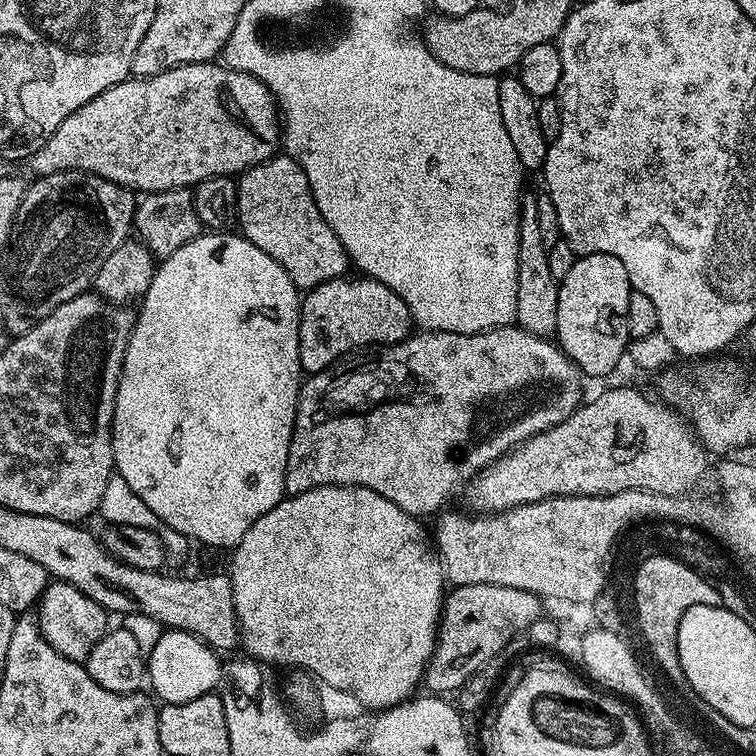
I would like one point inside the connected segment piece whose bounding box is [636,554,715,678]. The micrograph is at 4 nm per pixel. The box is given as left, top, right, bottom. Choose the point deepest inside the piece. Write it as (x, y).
(668, 587)

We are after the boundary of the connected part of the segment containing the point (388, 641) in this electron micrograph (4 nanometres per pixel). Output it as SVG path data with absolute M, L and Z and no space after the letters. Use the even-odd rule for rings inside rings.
M327 484L299 492L297 496L285 495L283 500L274 506L242 538L236 543L232 556L232 597L236 611L236 626L238 640L251 659L261 665L289 664L292 670L307 670L314 673L322 682L330 682L338 690L348 693L349 697L364 703L368 710L383 710L393 708L396 704L403 704L421 687L424 679L424 670L428 667L428 660L436 648L436 634L440 623L440 610L446 595L446 581L444 567L440 564L440 557L434 547L433 541L424 533L419 519L406 510L394 506L390 498L382 498L369 488L354 486L353 484Z

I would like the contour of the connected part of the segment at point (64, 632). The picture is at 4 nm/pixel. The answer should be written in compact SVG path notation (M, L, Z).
M53 579L40 595L34 608L34 619L40 627L42 638L46 638L58 654L79 664L87 661L90 650L98 646L110 627L110 613L103 606L94 602L94 598L86 598L78 586L70 586L58 579Z

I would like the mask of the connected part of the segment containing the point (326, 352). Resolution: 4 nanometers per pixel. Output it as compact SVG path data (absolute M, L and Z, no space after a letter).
M347 275L337 276L303 293L300 306L300 367L305 373L321 372L337 360L369 346L394 344L404 340L414 328L414 321L406 302L382 282L371 276L357 275L357 280L348 280Z

